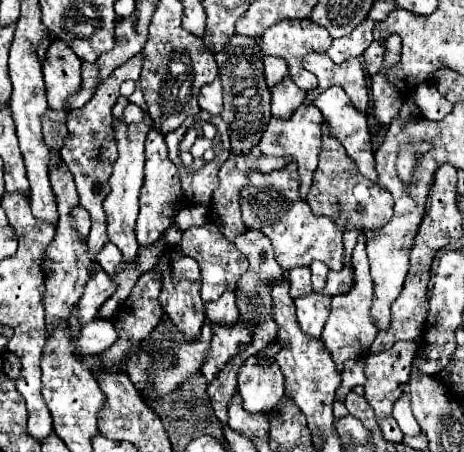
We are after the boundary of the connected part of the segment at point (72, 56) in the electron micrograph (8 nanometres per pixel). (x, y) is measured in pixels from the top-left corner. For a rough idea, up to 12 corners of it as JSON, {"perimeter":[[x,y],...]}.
{"perimeter":[[56,39],[44,67],[50,109],[70,113],[82,83],[76,53]]}

